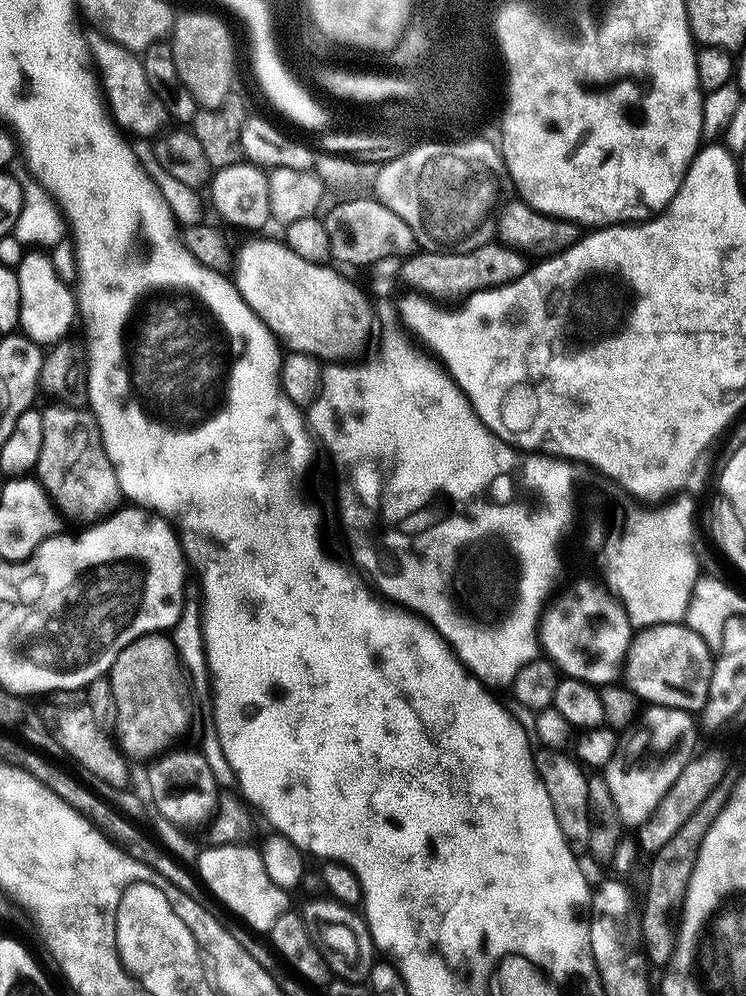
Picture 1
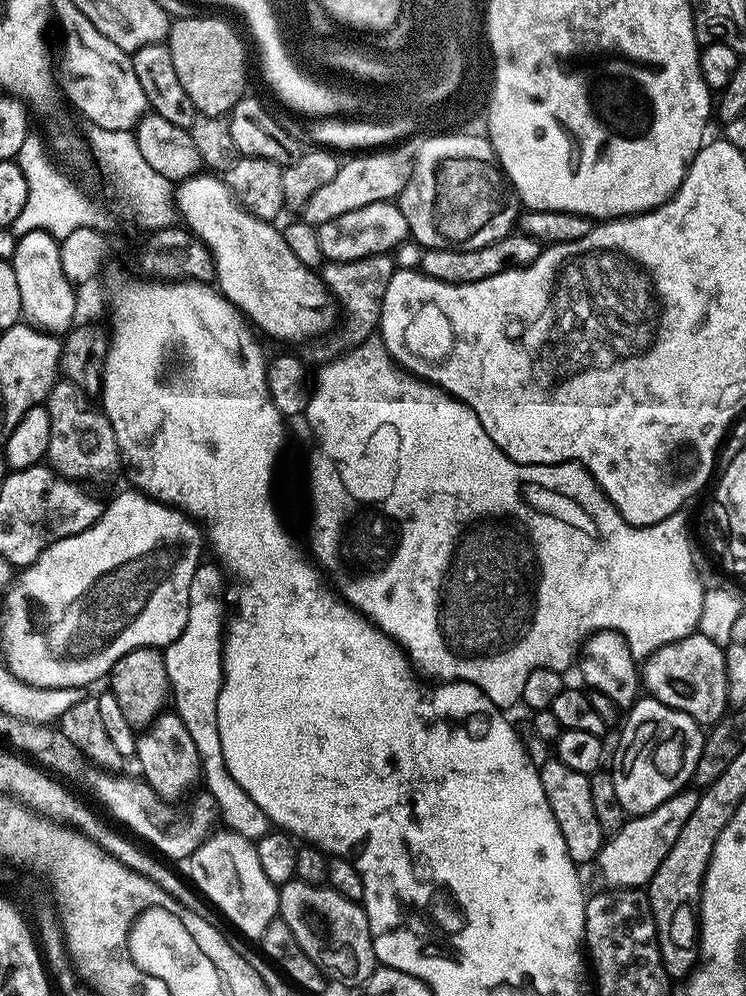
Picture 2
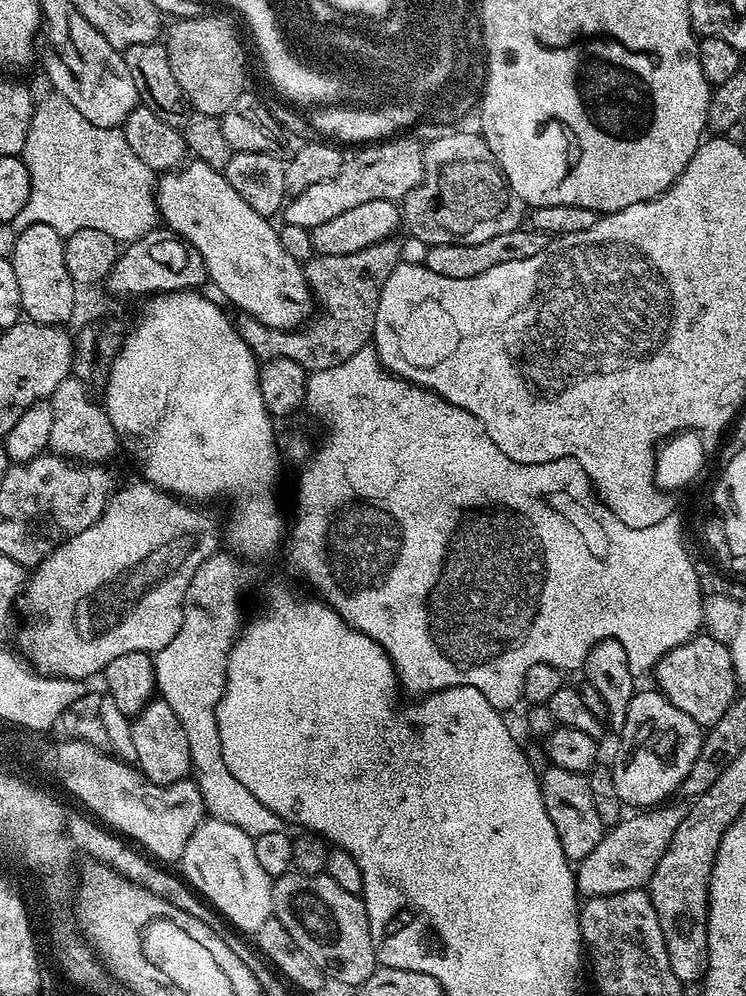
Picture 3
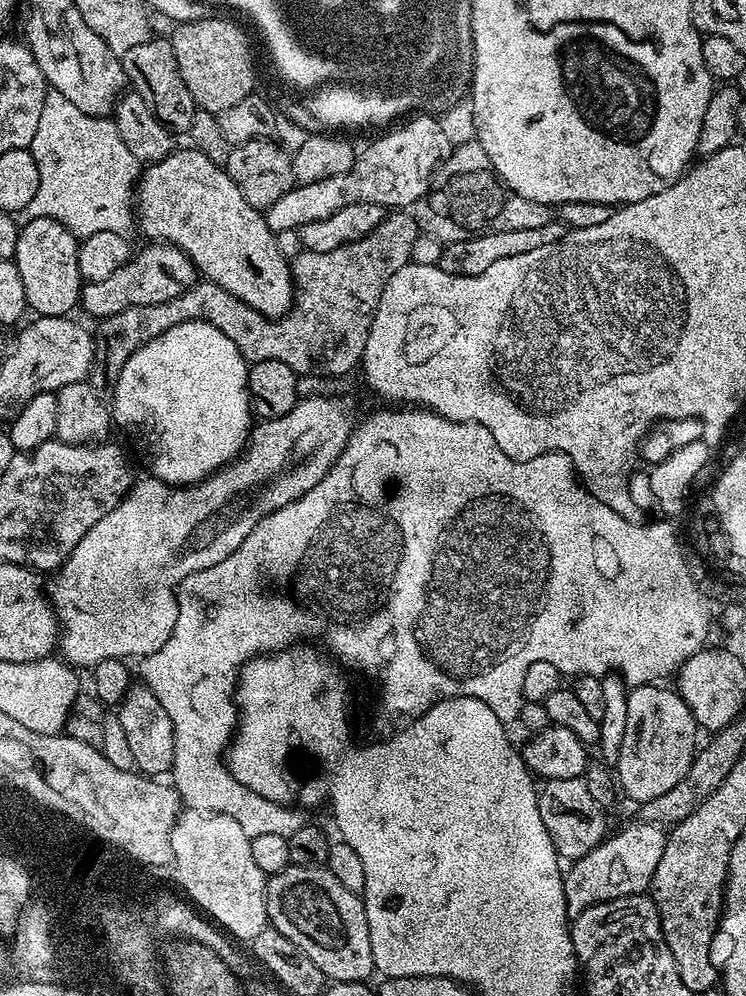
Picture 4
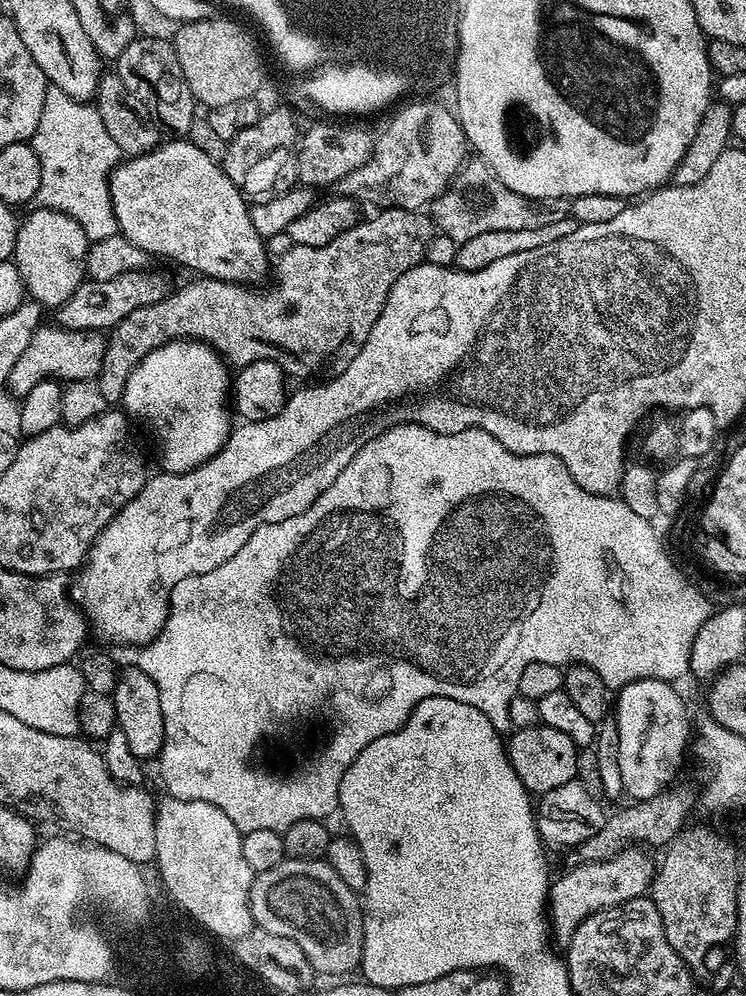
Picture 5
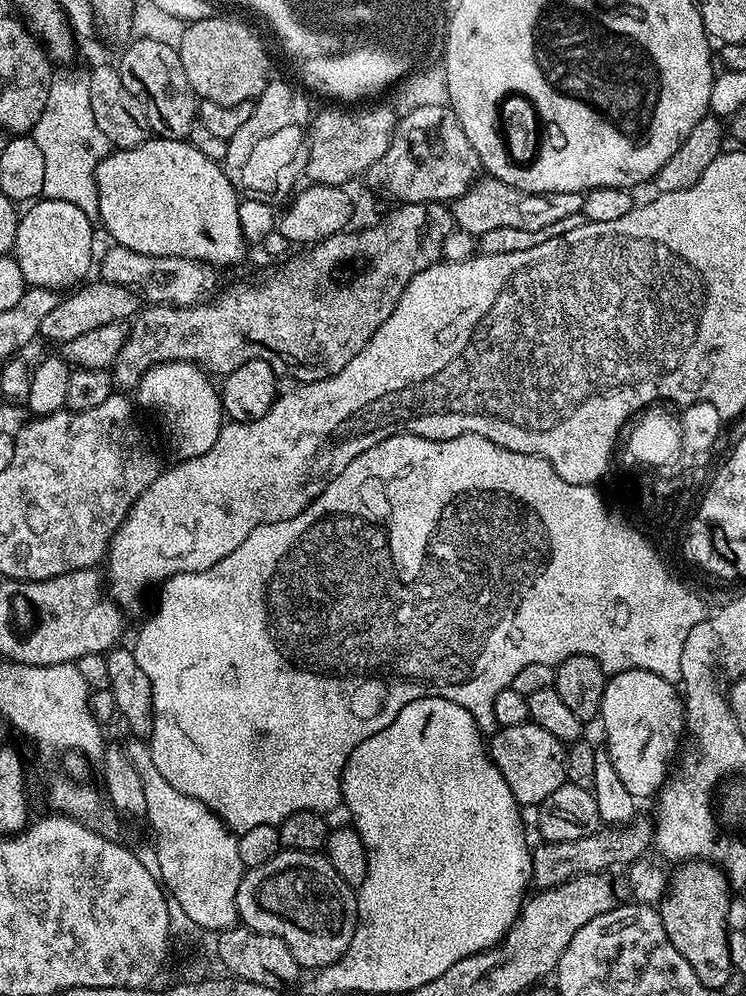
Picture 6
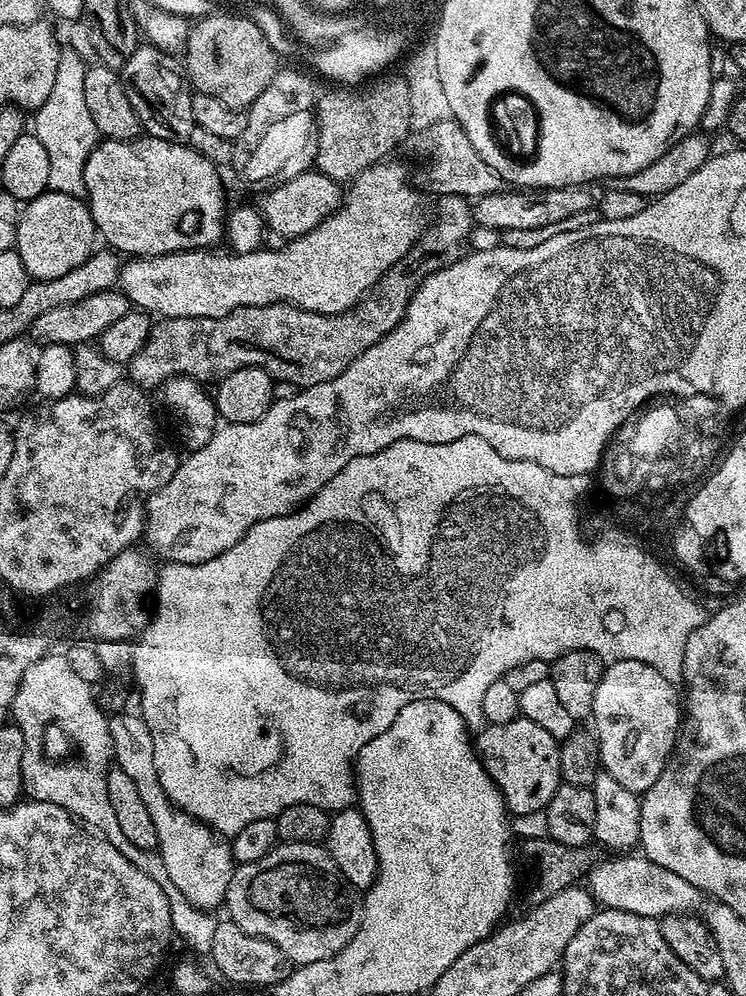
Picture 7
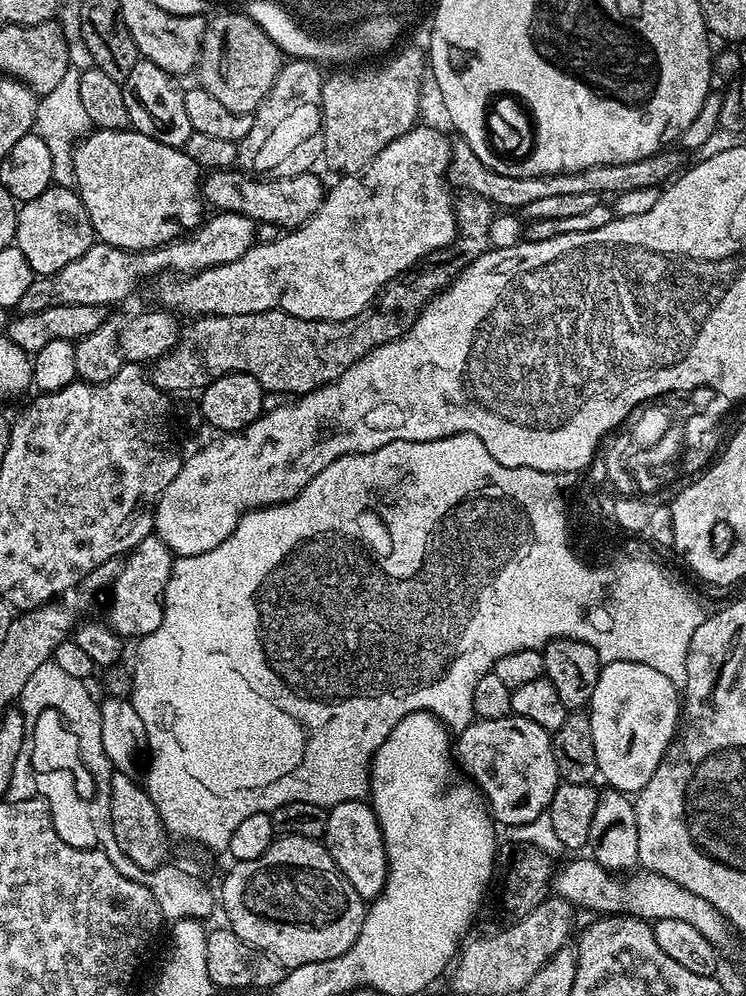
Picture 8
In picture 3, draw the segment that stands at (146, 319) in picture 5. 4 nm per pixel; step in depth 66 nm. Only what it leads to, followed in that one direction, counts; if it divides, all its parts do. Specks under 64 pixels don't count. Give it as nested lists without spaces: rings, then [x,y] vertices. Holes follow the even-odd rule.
[[[395,239],[383,240],[354,254],[317,254],[303,265],[303,269],[319,312],[321,308],[320,317],[318,312],[311,322],[289,330],[271,328],[252,316],[241,315],[238,320],[240,336],[248,343],[257,361],[290,358],[290,362],[298,362],[298,366],[302,366],[309,374],[330,370],[330,366],[346,362],[350,354],[358,354],[358,350],[369,347],[382,286],[386,286],[386,278],[390,278],[399,263],[400,244]]]

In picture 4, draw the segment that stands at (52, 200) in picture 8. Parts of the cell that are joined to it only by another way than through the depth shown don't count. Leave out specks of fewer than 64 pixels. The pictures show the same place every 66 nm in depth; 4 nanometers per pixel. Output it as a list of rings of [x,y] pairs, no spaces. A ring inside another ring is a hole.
[[[34,218],[33,220],[27,221],[21,227],[20,233],[18,234],[18,246],[16,247],[16,255],[14,257],[18,271],[22,274],[22,283],[26,289],[26,302],[28,303],[29,309],[36,316],[68,316],[71,313],[71,308],[74,309],[79,305],[80,302],[80,289],[82,287],[82,281],[80,279],[80,271],[78,270],[78,238],[73,234],[66,226],[62,226],[56,220],[50,218]]]

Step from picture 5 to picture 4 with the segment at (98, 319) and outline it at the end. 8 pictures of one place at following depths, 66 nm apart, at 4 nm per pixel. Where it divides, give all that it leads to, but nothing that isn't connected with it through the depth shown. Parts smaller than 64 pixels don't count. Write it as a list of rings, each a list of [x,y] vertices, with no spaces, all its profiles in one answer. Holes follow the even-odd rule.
[[[148,242],[144,249],[133,254],[106,282],[85,283],[80,289],[79,307],[95,318],[118,314],[130,306],[154,306],[170,298],[178,298],[198,283],[198,269],[189,256],[178,246],[167,242]]]

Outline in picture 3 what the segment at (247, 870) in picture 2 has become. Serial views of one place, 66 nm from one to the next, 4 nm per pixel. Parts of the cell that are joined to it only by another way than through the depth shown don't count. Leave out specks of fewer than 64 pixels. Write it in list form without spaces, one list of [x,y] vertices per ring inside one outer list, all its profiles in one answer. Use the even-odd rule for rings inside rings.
[[[215,818],[205,819],[196,830],[195,836],[188,841],[182,857],[185,881],[223,919],[228,919],[236,928],[248,934],[256,933],[273,915],[272,885],[273,877],[262,870],[258,858],[254,855],[253,837],[247,836],[238,826],[222,822]]]

